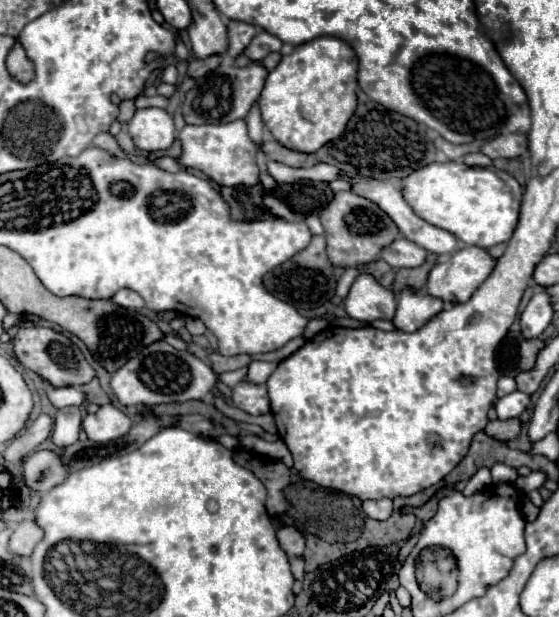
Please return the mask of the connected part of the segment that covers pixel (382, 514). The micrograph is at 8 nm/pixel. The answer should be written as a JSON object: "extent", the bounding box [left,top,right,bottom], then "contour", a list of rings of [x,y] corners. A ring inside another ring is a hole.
{"extent":[362,498,392,520],"contour":[[[390,498],[366,500],[362,508],[364,508],[366,516],[370,516],[370,518],[374,518],[374,520],[388,520],[390,514],[392,514],[392,500],[390,500]]]}

